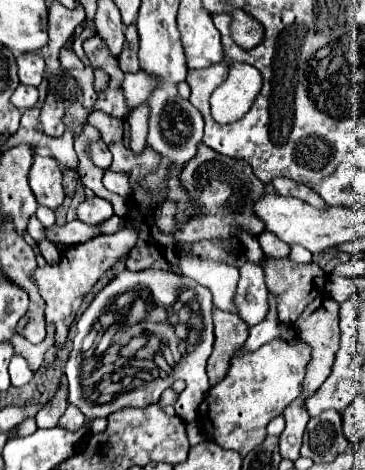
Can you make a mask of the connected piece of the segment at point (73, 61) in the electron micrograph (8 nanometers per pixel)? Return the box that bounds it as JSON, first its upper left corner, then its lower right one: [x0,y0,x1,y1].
[59,48,79,72]

